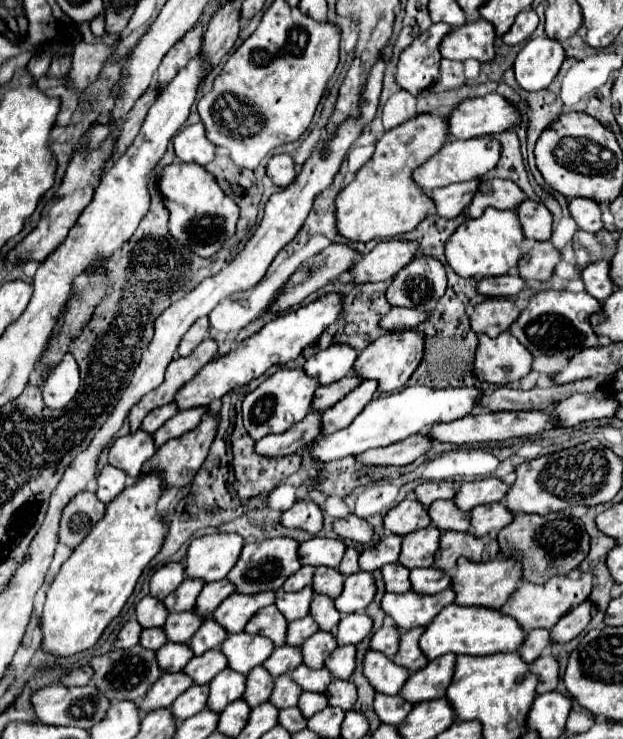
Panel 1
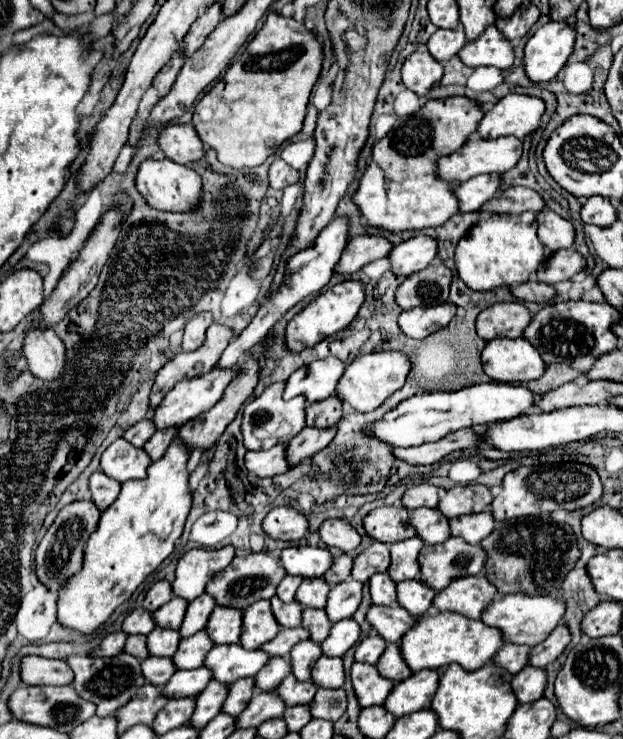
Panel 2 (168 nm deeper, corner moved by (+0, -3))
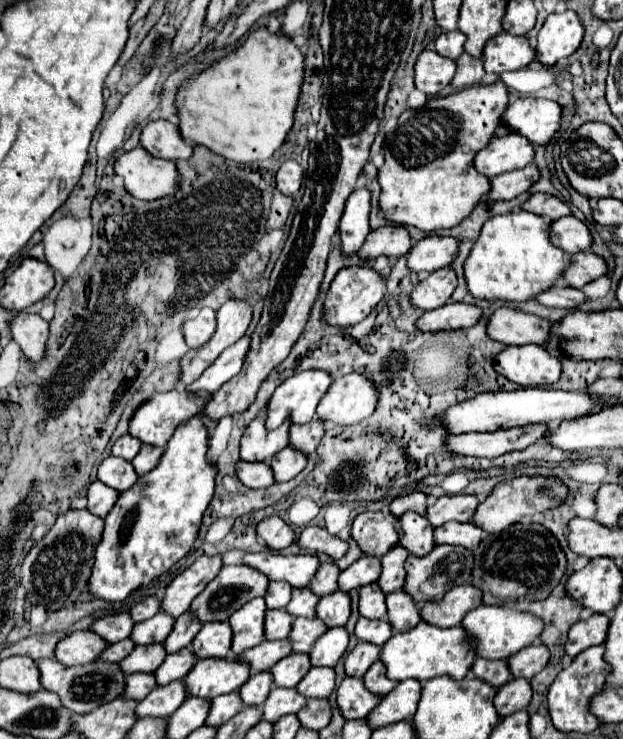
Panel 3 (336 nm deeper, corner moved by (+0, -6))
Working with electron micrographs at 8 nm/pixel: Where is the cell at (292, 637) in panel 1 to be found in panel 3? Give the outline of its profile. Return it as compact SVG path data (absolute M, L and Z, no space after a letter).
M286 637L280 641L262 641L260 645L252 647L252 651L244 651L242 659L250 663L254 673L260 673L260 671L268 671L282 657L290 653L292 653L292 641Z

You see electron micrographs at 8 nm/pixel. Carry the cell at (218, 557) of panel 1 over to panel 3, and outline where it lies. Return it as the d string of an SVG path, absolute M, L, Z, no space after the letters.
M202 555L188 569L174 577L174 581L166 587L166 595L162 599L162 609L172 617L180 617L190 609L192 599L212 581L222 569L222 555Z

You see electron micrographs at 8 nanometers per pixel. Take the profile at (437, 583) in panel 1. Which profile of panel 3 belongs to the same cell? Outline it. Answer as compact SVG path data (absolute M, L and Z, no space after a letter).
M404 589L388 593L386 605L388 605L388 621L392 623L394 631L408 631L422 621L420 609Z

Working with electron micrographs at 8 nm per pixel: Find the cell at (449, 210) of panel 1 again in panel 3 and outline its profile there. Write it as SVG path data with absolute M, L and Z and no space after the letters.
M528 165L518 171L502 173L490 179L490 191L484 197L484 203L502 201L502 199L514 199L530 189L530 185L540 177L538 169L534 165Z

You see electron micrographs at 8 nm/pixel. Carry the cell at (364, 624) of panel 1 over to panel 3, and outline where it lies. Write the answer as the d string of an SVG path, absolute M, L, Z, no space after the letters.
M332 627L328 629L318 641L316 645L312 647L310 651L310 659L312 659L312 665L318 667L318 665L326 665L326 667L334 667L342 655L346 653L348 649L348 631L344 627Z

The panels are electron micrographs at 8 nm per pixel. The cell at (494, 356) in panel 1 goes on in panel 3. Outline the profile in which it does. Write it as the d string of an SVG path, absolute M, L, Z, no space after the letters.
M540 345L506 347L494 357L494 371L522 387L552 385L560 377L560 359Z

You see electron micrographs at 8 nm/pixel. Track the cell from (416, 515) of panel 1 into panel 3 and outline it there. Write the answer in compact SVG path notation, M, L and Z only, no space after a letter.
M364 511L352 523L352 537L368 555L382 557L400 541L402 529L390 511Z

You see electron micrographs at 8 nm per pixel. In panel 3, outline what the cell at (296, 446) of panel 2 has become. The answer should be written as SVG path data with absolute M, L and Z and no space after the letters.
M286 447L284 451L278 451L270 461L276 481L294 479L306 467L306 463L308 463L308 457L294 447Z

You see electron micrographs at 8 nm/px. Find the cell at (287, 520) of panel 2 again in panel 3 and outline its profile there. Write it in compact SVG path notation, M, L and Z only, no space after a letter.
M272 515L272 517L262 519L256 527L256 533L264 541L264 545L274 551L280 551L280 549L294 543L294 531L280 515Z

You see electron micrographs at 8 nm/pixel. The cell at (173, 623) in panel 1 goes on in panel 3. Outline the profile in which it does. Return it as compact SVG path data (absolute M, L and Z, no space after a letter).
M152 643L152 645L138 645L136 651L132 651L132 655L128 655L128 659L124 659L120 663L122 671L126 675L132 673L152 673L156 671L164 659L166 659L166 649L162 643Z

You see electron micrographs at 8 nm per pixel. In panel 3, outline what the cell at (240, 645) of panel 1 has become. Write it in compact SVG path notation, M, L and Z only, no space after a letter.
M238 657L234 659L200 659L192 671L186 675L184 683L190 695L214 699L216 695L232 693L242 687L242 683L250 677L252 667Z

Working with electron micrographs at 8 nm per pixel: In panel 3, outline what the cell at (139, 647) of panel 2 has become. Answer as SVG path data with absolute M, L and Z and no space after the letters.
M124 639L124 641L118 641L114 645L108 647L108 651L104 651L104 655L100 659L106 659L106 661L116 661L120 663L122 659L126 659L132 651L134 651L136 643L132 639Z

